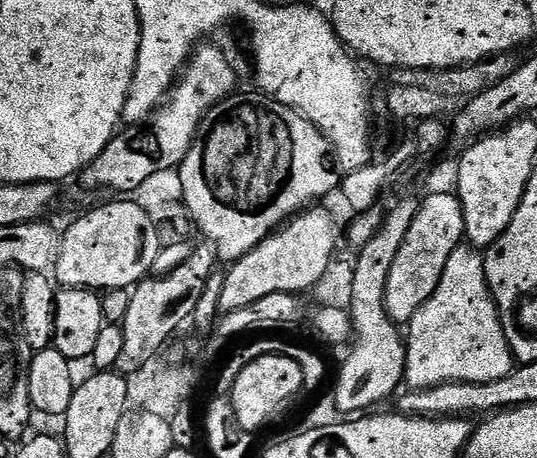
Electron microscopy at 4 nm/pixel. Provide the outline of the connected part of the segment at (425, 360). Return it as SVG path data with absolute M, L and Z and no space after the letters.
M460 245L448 257L440 285L410 319L408 330L407 388L422 391L448 382L494 382L515 371L516 360L486 280L485 258L469 246Z

